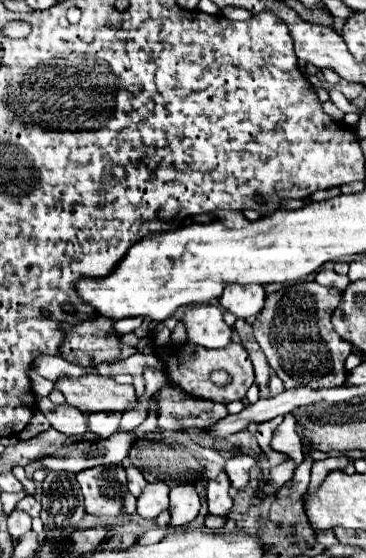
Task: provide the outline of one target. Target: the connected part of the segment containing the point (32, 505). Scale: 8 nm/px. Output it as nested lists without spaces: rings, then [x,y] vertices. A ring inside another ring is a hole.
[[[27,495],[25,499],[21,499],[21,501],[17,503],[17,509],[21,509],[21,511],[27,511],[31,517],[39,517],[39,511],[41,511],[41,503],[39,503],[35,497]]]

